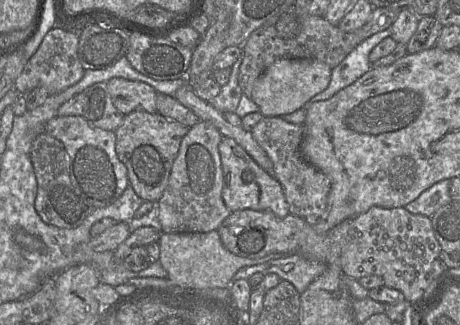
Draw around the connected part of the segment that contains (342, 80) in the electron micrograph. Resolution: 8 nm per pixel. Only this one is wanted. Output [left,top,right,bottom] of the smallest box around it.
[307,27,391,105]

